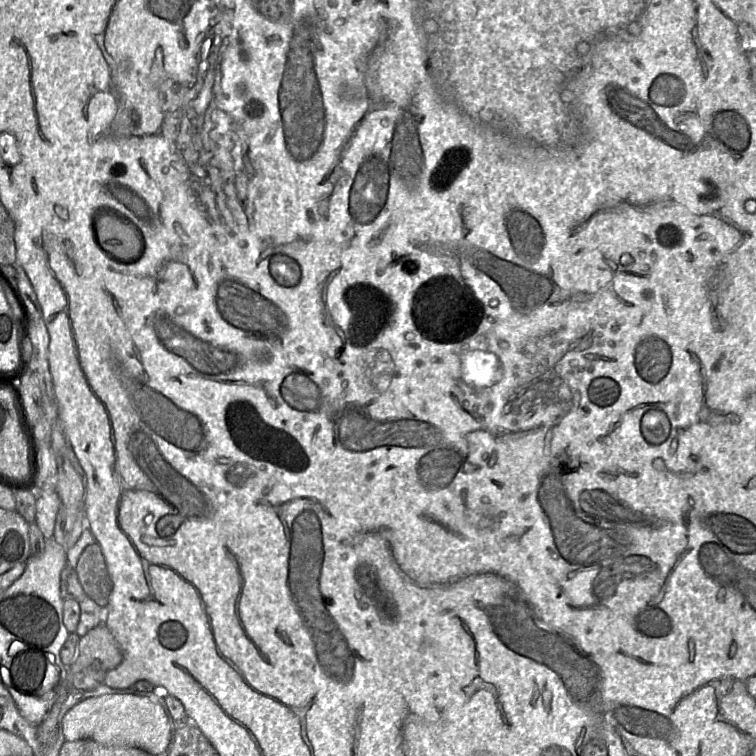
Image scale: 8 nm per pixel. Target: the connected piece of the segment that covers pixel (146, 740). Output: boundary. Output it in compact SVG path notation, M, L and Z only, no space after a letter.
M105 694L82 700L62 719L67 741L92 739L103 745L138 747L152 755L165 751L170 741L170 726L162 707L146 696Z

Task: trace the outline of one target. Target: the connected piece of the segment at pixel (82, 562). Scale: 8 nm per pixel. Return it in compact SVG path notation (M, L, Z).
M98 543L88 545L81 553L75 571L85 593L106 608L113 590L105 557Z

